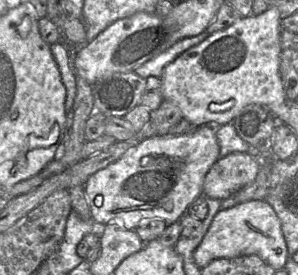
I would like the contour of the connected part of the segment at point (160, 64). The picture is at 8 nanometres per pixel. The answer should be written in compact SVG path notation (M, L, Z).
M204 31L196 36L181 39L165 51L138 66L134 71L144 79L150 76L161 78L163 70L168 63L172 62L187 49L205 40L209 35L211 34Z

